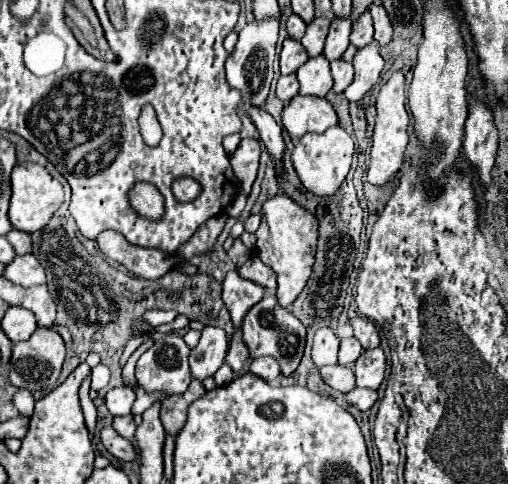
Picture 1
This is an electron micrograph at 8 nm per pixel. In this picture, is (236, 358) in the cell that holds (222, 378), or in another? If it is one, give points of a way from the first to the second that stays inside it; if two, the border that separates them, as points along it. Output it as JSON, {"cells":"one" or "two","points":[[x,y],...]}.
{"cells":"two","points":[[225,362],[232,368],[232,371],[236,374]]}

